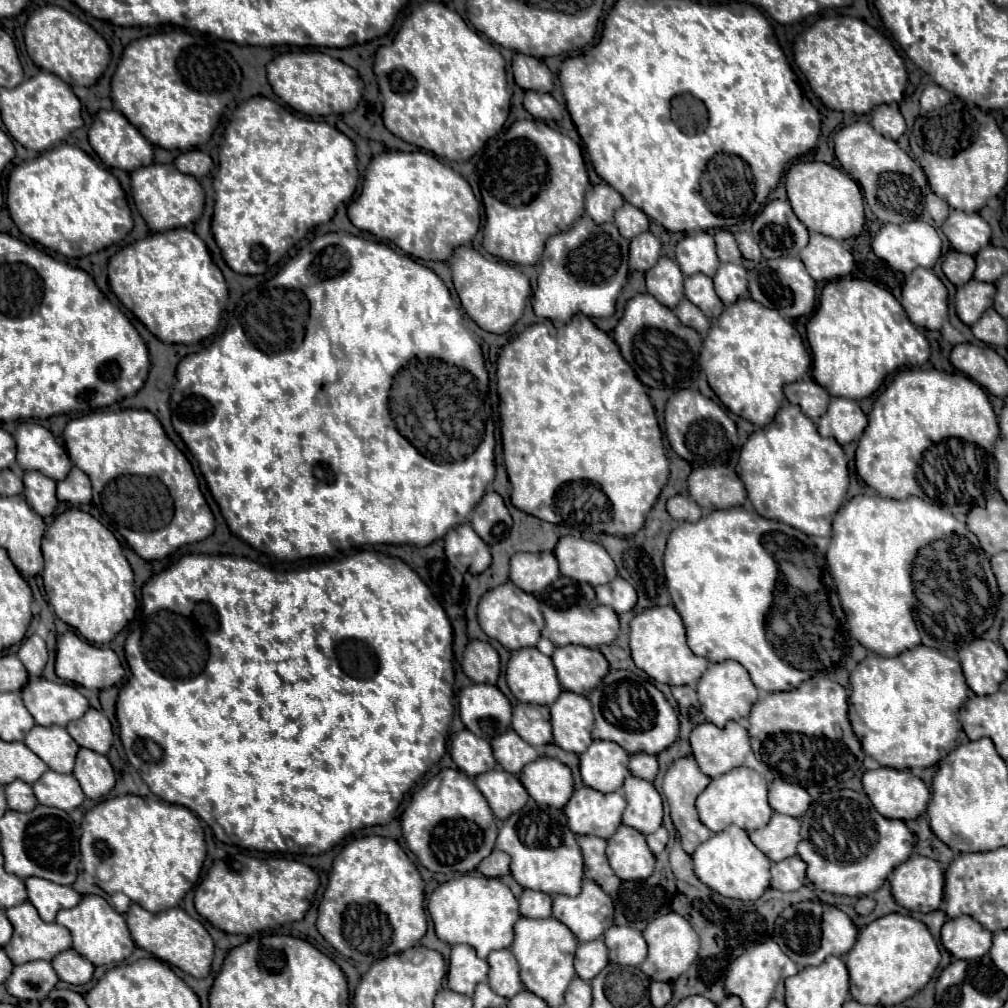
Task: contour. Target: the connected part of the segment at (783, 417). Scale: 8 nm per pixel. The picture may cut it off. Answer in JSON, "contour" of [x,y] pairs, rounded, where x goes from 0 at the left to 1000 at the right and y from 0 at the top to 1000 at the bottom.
{"contour":[[[779,402],[769,418],[743,432],[733,453],[735,475],[753,511],[777,517],[801,531],[822,533],[824,517],[842,483],[840,455],[834,441],[814,434],[809,420],[791,402]]]}

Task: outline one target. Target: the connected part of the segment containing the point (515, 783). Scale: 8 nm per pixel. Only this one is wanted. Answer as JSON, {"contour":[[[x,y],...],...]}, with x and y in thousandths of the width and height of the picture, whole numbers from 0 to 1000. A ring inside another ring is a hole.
{"contour":[[[487,763],[479,769],[473,769],[471,779],[483,793],[493,813],[503,813],[507,807],[515,805],[525,793],[517,775],[497,763]]]}

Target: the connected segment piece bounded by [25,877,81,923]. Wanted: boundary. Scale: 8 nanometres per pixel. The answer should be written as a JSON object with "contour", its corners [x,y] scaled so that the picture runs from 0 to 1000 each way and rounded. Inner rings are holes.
{"contour":[[[29,870],[25,872],[25,880],[29,886],[29,896],[37,902],[43,914],[55,914],[57,904],[74,900],[80,894],[80,888],[72,880],[57,878],[47,872]]]}

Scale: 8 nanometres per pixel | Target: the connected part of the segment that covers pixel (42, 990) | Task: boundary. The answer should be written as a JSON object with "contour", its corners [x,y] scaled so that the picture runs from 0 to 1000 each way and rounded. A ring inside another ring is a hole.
{"contour":[[[33,953],[33,955],[17,957],[15,963],[11,965],[11,971],[7,971],[5,979],[17,991],[43,993],[57,973],[59,969],[53,963],[51,955]]]}

